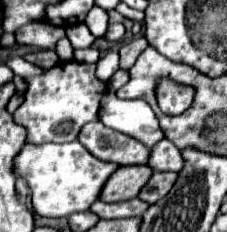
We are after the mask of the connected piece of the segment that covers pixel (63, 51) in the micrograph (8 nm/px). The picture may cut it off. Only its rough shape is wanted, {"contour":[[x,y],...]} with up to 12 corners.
{"contour":[[67,36],[57,42],[55,51],[59,60],[72,61],[73,47]]}

